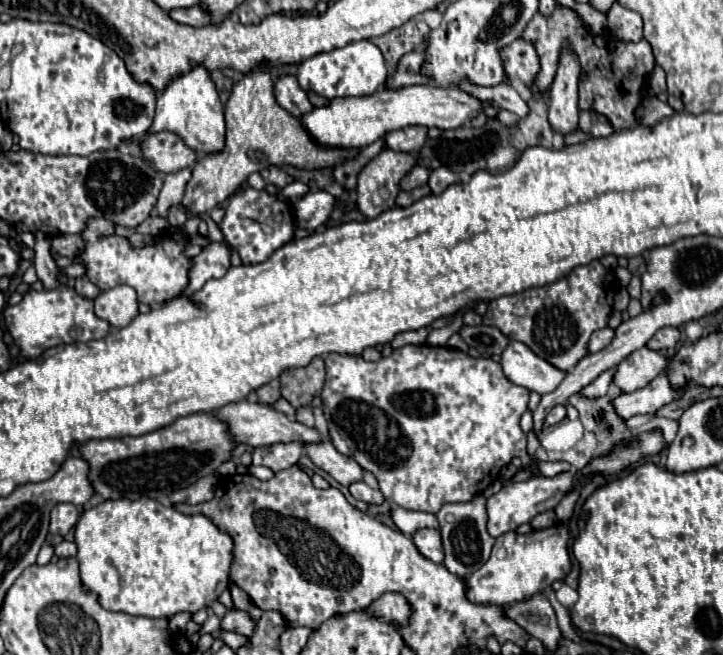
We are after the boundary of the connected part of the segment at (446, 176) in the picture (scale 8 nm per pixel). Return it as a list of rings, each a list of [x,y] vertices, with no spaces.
[[[445,167],[433,169],[431,175],[429,175],[429,187],[431,187],[431,191],[433,191],[435,195],[439,195],[441,191],[445,191],[445,187],[449,187],[449,185],[453,185],[453,183],[457,183],[457,181],[459,181],[457,175],[451,173],[451,171],[445,169]]]

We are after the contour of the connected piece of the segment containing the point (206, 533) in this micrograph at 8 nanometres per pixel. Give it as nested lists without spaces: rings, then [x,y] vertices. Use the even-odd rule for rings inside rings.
[[[149,497],[137,501],[107,499],[85,509],[75,525],[75,545],[79,549],[77,561],[83,585],[99,595],[99,603],[107,611],[123,611],[143,617],[173,617],[181,611],[199,611],[227,589],[229,563],[233,561],[233,539],[223,531],[217,531],[209,519],[203,515],[183,515],[175,507],[165,507]]]

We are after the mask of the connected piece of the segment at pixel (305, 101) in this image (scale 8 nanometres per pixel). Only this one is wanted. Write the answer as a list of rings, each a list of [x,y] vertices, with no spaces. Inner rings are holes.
[[[283,75],[275,83],[275,97],[277,97],[277,103],[293,117],[301,117],[313,109],[307,93],[299,87],[295,75]]]

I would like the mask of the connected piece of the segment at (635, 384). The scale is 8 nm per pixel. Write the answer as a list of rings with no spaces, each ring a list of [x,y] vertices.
[[[647,347],[637,349],[615,367],[613,385],[625,393],[637,391],[665,369],[665,359],[661,351],[651,351]]]

